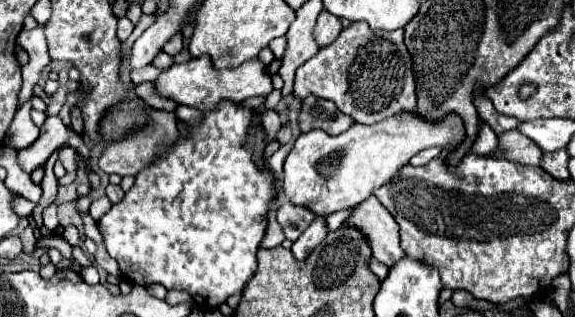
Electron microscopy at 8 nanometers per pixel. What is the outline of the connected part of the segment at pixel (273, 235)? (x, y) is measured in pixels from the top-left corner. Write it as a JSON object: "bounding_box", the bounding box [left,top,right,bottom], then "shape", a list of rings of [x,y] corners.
{"bounding_box":[262,211,284,243],"shape":[[[270,211],[268,213],[268,231],[266,231],[266,237],[262,243],[282,243],[284,241],[284,233],[276,221],[276,211]]]}

